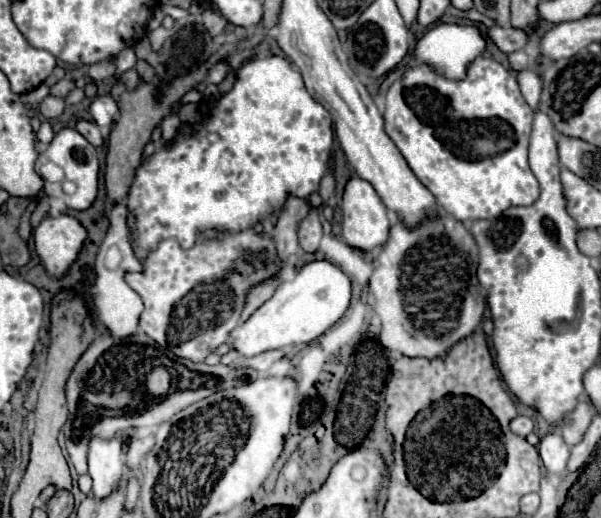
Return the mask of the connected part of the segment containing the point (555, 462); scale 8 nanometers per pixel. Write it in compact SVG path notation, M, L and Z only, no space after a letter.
M549 432L545 438L541 438L541 442L537 446L537 452L539 452L547 472L561 474L567 468L567 460L569 460L571 450L563 442L559 432Z

